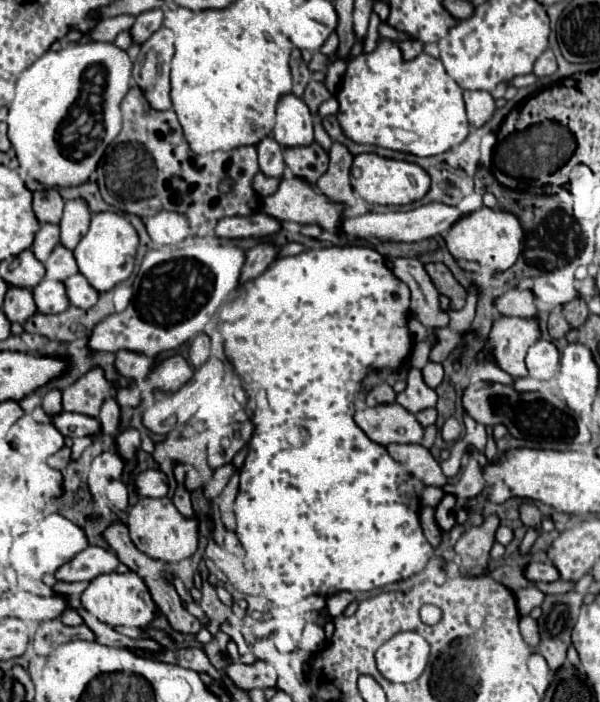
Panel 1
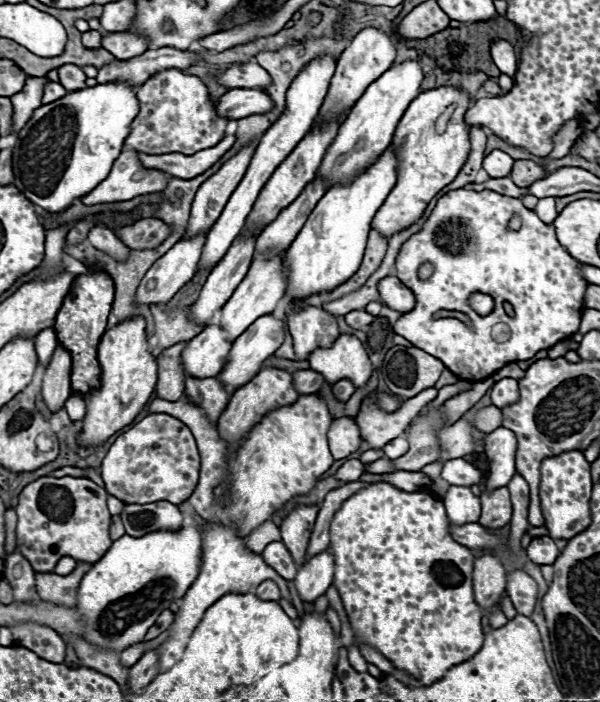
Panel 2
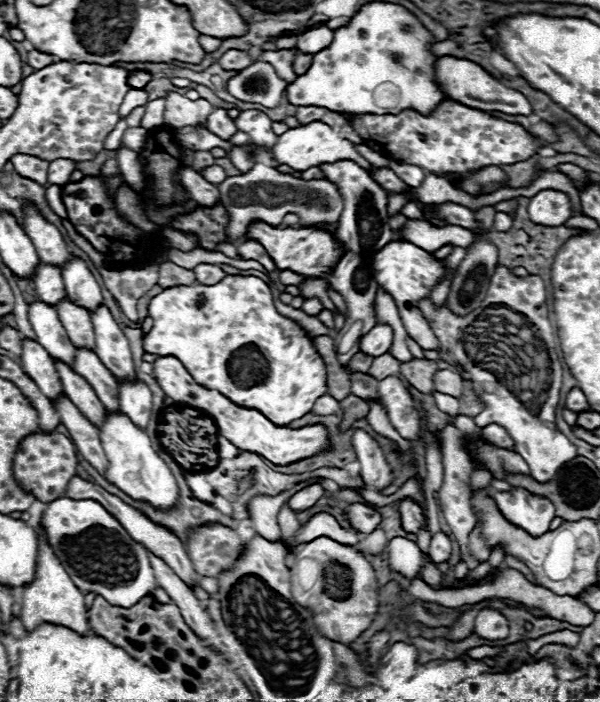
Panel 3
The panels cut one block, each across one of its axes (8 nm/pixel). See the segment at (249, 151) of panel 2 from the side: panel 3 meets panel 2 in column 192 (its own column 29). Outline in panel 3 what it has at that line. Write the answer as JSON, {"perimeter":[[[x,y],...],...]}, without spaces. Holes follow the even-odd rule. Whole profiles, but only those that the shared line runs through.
{"perimeter":[[[32,202],[26,204],[24,214],[26,214],[24,230],[34,242],[34,248],[38,250],[40,260],[46,264],[62,266],[70,258],[70,252],[66,248],[66,242],[60,230],[54,224],[50,224],[46,218],[42,218],[40,210]]]}

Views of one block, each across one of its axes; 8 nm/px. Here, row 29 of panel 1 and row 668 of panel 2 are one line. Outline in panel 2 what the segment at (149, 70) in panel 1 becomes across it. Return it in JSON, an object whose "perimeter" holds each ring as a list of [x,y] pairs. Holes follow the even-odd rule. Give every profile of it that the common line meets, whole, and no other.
{"perimeter":[[[206,524],[206,528],[200,528],[202,532],[202,570],[198,574],[198,578],[194,580],[194,584],[190,586],[190,590],[184,596],[184,604],[180,606],[180,610],[176,612],[176,620],[174,620],[174,630],[170,634],[170,638],[160,646],[160,672],[168,670],[170,666],[174,666],[174,662],[180,660],[186,642],[190,638],[190,634],[194,632],[194,628],[198,626],[198,622],[202,620],[204,612],[224,594],[236,592],[248,592],[250,588],[258,586],[258,582],[264,582],[266,578],[278,582],[280,590],[282,590],[282,598],[290,600],[290,592],[286,588],[286,582],[270,568],[264,564],[262,556],[252,554],[250,550],[244,548],[246,538],[236,534],[236,528],[222,528],[218,524]]]}

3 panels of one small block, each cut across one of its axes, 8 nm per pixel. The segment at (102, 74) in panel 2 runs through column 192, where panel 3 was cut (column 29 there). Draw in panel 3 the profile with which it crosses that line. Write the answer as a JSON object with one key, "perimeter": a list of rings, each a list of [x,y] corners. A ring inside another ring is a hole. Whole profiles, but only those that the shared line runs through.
{"perimeter":[[[38,50],[28,52],[28,64],[30,64],[34,70],[40,70],[42,66],[48,66],[48,64],[54,64],[54,62],[60,62],[60,60],[54,58],[52,54],[44,54],[44,52],[38,52]]]}

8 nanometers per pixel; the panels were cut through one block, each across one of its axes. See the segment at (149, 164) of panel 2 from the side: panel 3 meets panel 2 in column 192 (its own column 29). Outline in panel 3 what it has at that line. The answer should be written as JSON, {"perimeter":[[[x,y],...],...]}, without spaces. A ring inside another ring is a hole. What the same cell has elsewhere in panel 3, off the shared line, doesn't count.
{"perimeter":[[[14,154],[10,158],[10,162],[14,164],[14,170],[18,174],[22,174],[24,178],[30,178],[38,184],[46,184],[48,182],[48,164],[46,160],[38,158],[38,156],[30,156],[30,154]]]}

